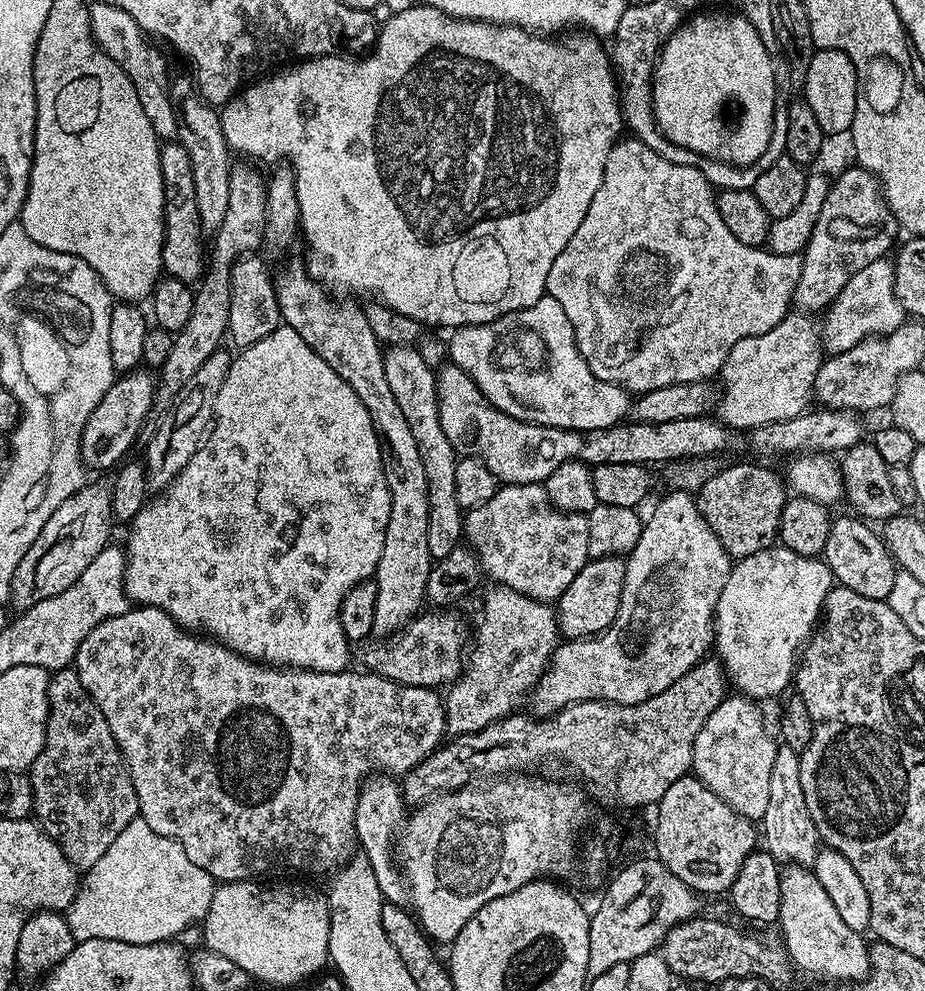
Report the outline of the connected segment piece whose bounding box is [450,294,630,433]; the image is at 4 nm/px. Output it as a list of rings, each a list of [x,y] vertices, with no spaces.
[[[544,295],[534,306],[506,314],[489,324],[467,324],[451,333],[450,360],[470,377],[482,394],[498,410],[510,414],[515,420],[540,424],[543,428],[569,428],[586,433],[621,423],[630,412],[630,396],[625,389],[605,380],[597,380],[586,366],[586,358],[576,345],[574,330],[566,310],[558,306],[553,296]]]

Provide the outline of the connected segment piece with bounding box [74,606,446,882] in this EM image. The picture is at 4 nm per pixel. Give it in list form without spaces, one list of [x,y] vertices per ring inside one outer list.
[[[132,606],[126,614],[118,614],[96,624],[94,630],[82,638],[74,667],[78,678],[82,678],[82,686],[86,686],[91,694],[94,706],[102,710],[102,718],[106,718],[106,726],[110,726],[110,734],[114,734],[114,742],[120,747],[128,777],[134,782],[134,790],[138,794],[139,819],[145,820],[150,830],[158,830],[158,834],[179,842],[182,850],[186,850],[186,858],[190,858],[194,866],[202,866],[202,870],[206,870],[206,874],[210,874],[216,882],[260,878],[263,872],[271,868],[313,872],[316,876],[323,872],[335,873],[353,851],[356,795],[360,793],[360,785],[369,773],[376,769],[396,778],[403,777],[405,772],[426,759],[446,736],[444,700],[439,691],[399,685],[375,674],[359,676],[353,670],[310,672],[253,662],[211,638],[181,628],[174,618],[170,618],[170,614],[160,608]]]

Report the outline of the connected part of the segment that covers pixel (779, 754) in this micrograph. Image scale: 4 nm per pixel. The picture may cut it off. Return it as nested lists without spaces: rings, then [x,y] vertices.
[[[783,744],[777,747],[773,769],[770,770],[769,801],[760,821],[760,832],[765,851],[769,852],[777,863],[808,866],[815,861],[818,837],[802,792],[799,753]]]

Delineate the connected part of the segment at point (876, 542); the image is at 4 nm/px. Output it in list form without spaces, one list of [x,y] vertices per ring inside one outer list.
[[[848,516],[842,517],[841,520],[836,518],[831,521],[822,559],[828,565],[839,587],[854,590],[854,594],[862,594],[866,598],[887,600],[898,571],[896,562],[888,553],[883,539],[877,533],[875,536],[868,529],[871,527],[863,519]]]

